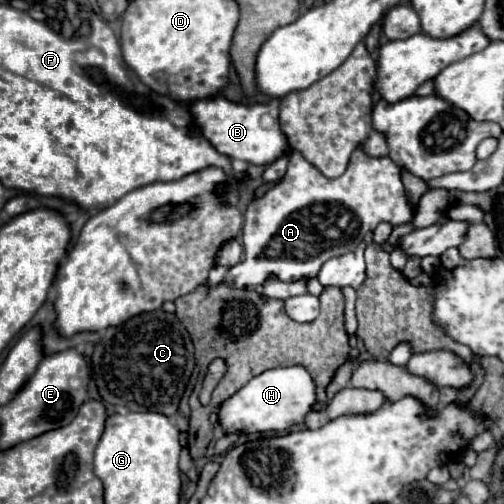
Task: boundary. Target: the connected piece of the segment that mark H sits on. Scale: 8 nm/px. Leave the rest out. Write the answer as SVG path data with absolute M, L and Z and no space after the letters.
M278 367L270 369L252 381L248 381L240 391L228 397L218 409L218 423L224 433L250 435L264 431L286 431L292 425L302 425L308 411L316 401L316 387L310 373L304 367Z

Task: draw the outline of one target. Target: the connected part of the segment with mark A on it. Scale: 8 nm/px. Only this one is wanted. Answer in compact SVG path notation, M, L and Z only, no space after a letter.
M360 147L352 151L348 169L338 179L324 177L312 163L308 163L298 151L290 155L286 177L272 187L264 197L250 203L244 215L244 261L226 271L224 283L232 287L252 287L262 285L270 273L280 281L298 281L298 277L316 277L320 267L330 259L350 249L356 249L368 231L374 231L378 223L388 221L392 225L402 225L412 219L412 211L404 197L404 185L398 165L388 157L374 159L368 157Z

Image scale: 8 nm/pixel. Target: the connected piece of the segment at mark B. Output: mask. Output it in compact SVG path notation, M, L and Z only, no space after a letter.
M224 97L202 99L192 105L196 125L202 129L204 137L224 155L240 159L252 165L270 165L288 153L288 137L278 123L278 101L270 103L232 103Z

